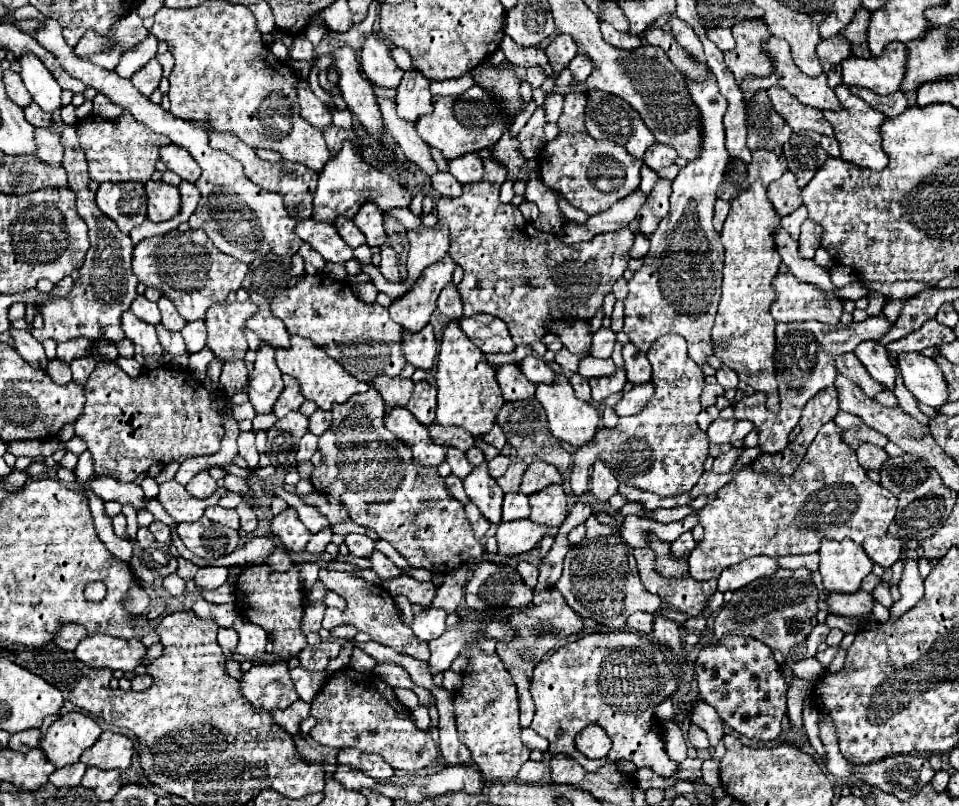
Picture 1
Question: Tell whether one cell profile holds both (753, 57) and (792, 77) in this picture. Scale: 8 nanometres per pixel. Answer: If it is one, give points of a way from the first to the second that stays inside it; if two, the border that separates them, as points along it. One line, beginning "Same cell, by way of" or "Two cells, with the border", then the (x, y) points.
Two cells, with the border (743, 81), (750, 75), (765, 77), (771, 74), (771, 59), (764, 55), (760, 44), (763, 44), (763, 40), (768, 39), (772, 35)

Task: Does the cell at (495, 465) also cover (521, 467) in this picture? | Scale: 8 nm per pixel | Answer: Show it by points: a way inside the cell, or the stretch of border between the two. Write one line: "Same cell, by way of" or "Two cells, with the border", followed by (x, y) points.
Two cells, with the border (498, 481), (498, 479), (501, 476), (503, 476), (503, 474), (507, 471), (507, 468), (509, 467), (511, 461)

